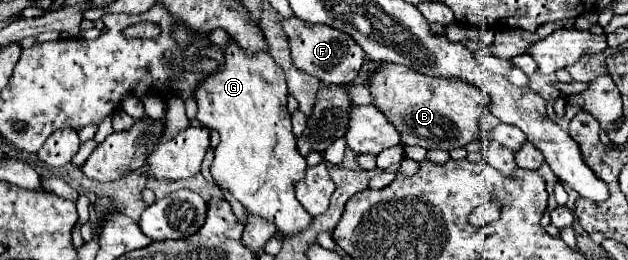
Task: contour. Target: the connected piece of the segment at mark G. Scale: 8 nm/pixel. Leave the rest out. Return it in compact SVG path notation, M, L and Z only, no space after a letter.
M234 41L226 49L224 59L226 59L224 67L196 87L196 103L198 103L196 119L202 121L202 125L206 125L208 129L216 129L220 133L220 143L214 149L214 161L210 165L210 173L214 181L222 189L226 189L236 201L240 201L250 215L258 215L274 223L276 233L284 243L290 237L306 231L312 223L312 215L304 211L304 207L294 195L296 183L300 181L300 177L306 175L306 159L298 153L296 137L292 135L290 113L286 111L288 89L284 73L280 71L280 67L276 67L276 63L270 59L268 53L258 53L254 57L244 55L244 51Z

